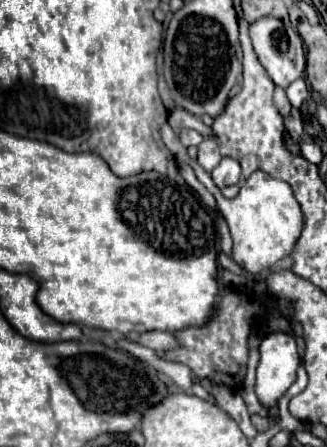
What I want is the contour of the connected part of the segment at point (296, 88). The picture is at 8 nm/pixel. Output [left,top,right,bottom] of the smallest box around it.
[285,78,309,108]

